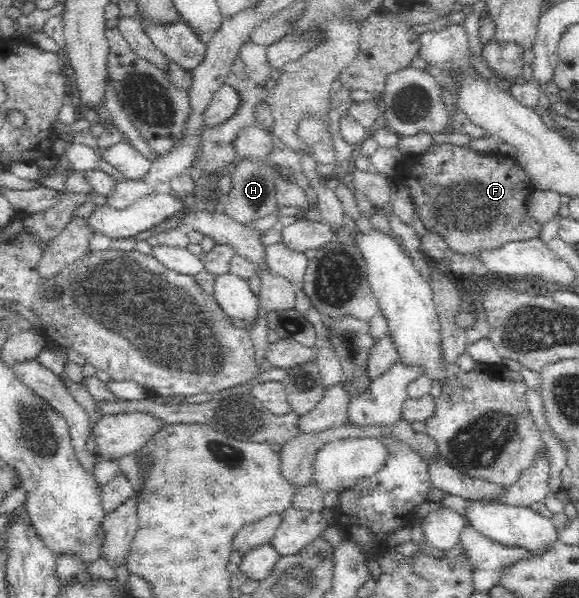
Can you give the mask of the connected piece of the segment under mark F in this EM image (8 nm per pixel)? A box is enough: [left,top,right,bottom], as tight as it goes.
[407,142,541,255]

